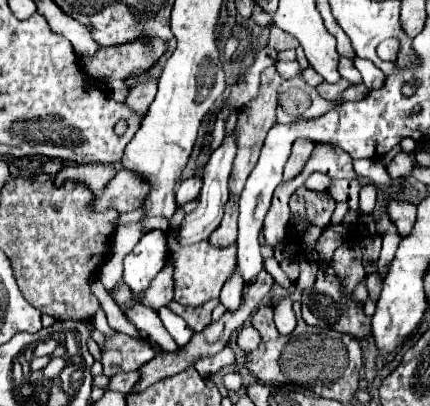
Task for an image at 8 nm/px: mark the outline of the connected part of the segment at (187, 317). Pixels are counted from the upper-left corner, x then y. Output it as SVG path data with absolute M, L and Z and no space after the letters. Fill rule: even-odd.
M214 299L214 301L206 301L206 303L200 305L200 307L184 307L184 305L180 305L180 303L174 301L174 303L170 303L170 309L172 309L176 315L180 315L180 317L190 325L190 329L192 329L194 333L200 333L205 326L212 323L212 309L214 309L218 303L220 303L220 301Z

